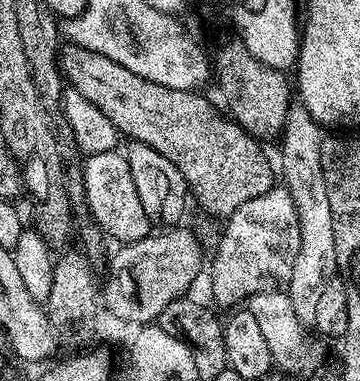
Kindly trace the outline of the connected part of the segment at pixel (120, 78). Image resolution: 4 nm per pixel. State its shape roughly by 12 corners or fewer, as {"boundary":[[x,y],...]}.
{"boundary":[[65,45],[60,72],[162,152],[208,214],[273,189],[261,144],[196,90]]}

